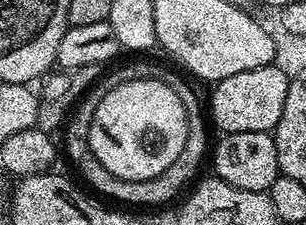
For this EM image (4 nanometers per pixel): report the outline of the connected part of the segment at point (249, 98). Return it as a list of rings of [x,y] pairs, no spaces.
[[[276,65],[260,66],[256,70],[244,70],[244,74],[232,74],[232,78],[224,78],[213,85],[214,93],[208,100],[208,116],[214,119],[214,124],[219,128],[219,133],[227,132],[269,132],[273,133],[274,127],[280,122],[280,114],[284,112],[284,98],[287,97],[290,76]]]

